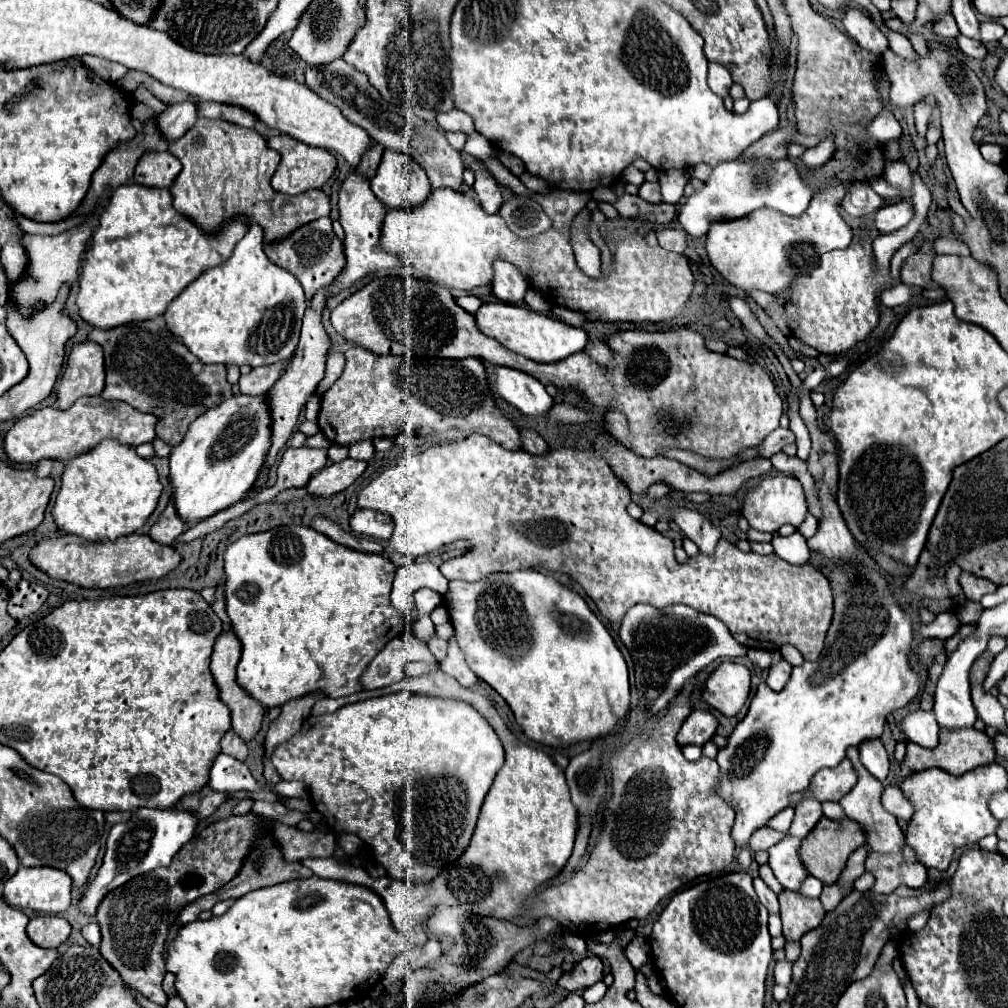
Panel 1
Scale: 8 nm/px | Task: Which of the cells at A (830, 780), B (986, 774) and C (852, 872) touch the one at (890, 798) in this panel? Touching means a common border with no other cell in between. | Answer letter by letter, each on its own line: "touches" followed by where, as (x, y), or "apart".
A: apart
B: touches (909, 800)
C: apart

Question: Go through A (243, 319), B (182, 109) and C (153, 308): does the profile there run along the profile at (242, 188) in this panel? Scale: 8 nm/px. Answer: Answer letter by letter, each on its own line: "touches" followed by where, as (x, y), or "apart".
A: touches (260, 227)
B: touches (185, 131)
C: touches (187, 215)

